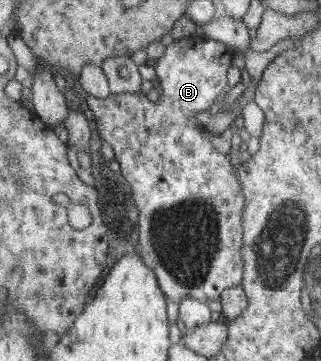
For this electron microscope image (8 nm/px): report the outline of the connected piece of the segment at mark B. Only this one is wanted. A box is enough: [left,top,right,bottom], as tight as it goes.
[85,37,246,305]

